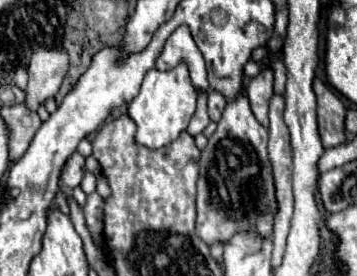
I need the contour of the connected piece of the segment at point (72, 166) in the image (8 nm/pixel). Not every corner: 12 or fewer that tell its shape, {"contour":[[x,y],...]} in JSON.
{"contour":[[79,153],[67,161],[61,173],[63,185],[79,187],[85,159]]}

